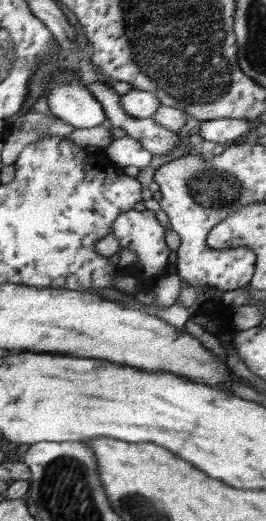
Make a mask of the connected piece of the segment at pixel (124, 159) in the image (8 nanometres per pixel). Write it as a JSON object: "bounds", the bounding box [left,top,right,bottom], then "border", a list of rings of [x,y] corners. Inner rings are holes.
{"bounds":[104,135,153,168],"border":[[[125,135],[122,138],[116,138],[104,150],[105,156],[115,165],[121,168],[127,166],[137,166],[141,168],[148,165],[153,155],[149,150],[145,150],[135,138]]]}

